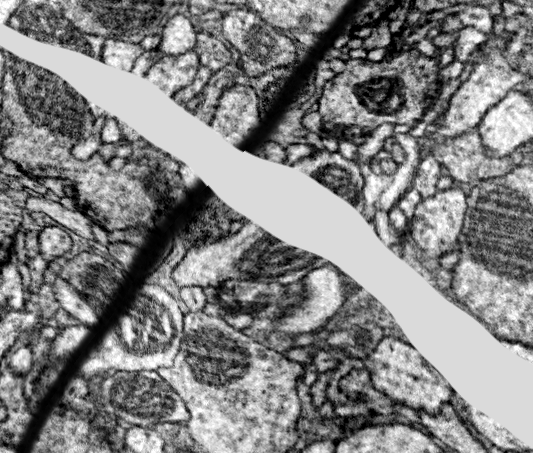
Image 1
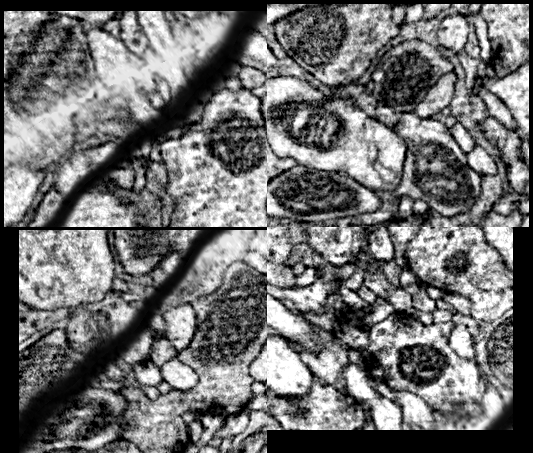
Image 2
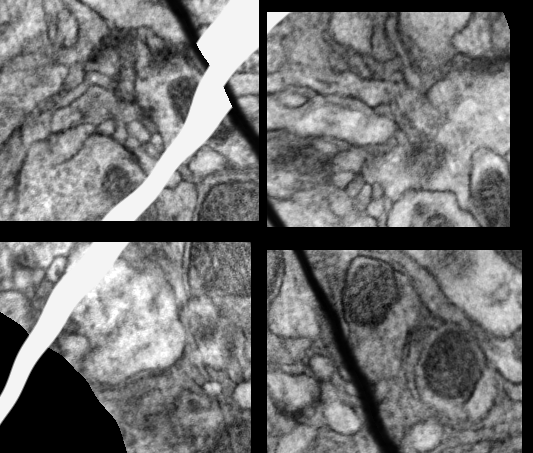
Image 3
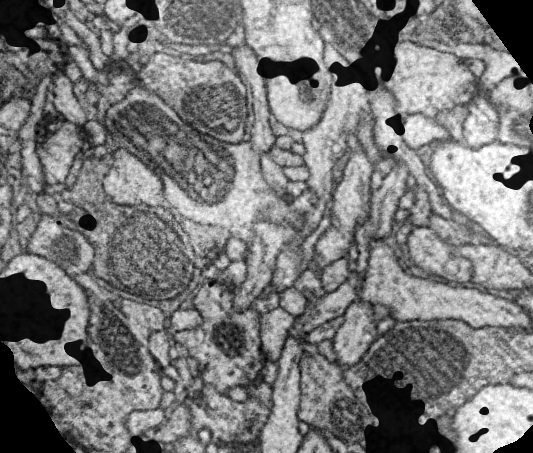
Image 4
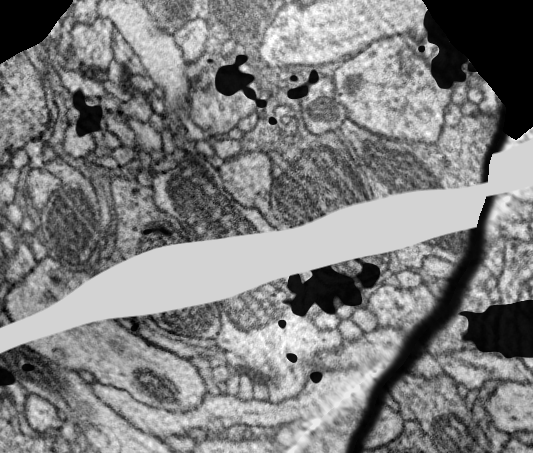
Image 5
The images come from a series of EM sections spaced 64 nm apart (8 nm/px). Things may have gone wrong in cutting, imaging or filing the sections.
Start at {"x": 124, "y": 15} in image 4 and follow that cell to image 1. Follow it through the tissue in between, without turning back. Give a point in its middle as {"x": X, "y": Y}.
{"x": 55, "y": 240}

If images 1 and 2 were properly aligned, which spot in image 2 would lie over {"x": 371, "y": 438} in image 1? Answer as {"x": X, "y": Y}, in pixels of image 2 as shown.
{"x": 95, "y": 211}

